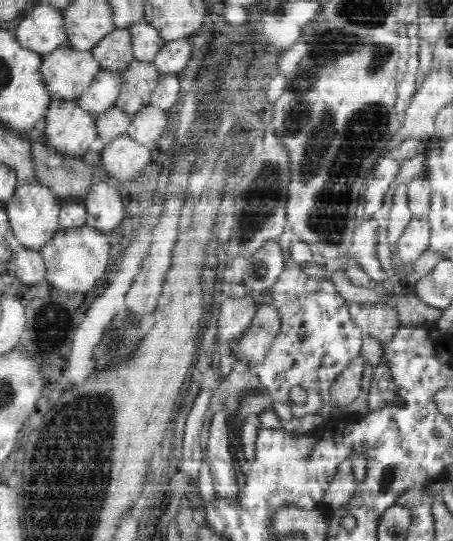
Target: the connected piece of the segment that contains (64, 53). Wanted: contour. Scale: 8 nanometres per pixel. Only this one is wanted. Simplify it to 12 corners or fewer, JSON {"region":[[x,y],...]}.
{"region":[[92,51],[43,56],[53,101],[77,102],[100,69]]}

